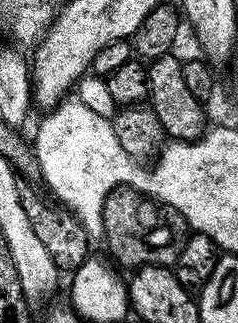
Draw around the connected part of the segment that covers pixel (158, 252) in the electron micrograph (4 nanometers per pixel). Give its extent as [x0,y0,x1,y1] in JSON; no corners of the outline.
[103,186,191,270]

